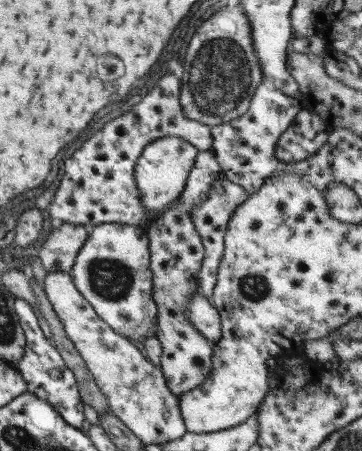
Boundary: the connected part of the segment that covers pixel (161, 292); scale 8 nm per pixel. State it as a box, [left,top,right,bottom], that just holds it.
[147,151,221,397]

